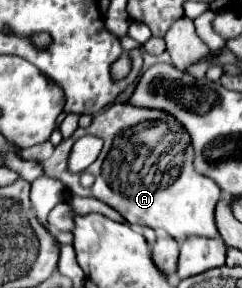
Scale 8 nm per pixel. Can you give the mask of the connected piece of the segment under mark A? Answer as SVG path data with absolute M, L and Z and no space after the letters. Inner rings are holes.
M113 103L105 111L97 113L93 121L95 119L97 129L77 129L69 139L63 139L59 145L45 141L29 149L17 149L17 153L25 160L39 159L39 163L45 167L45 177L61 181L71 195L95 197L107 203L109 207L117 209L131 225L145 225L155 231L161 229L179 243L189 237L219 237L213 211L221 197L221 189L211 179L199 175L193 169L193 149L189 135L171 115L157 109L141 109L127 103ZM139 113L143 113L143 123L139 123ZM83 135L95 135L103 139L103 149L99 157L87 167L87 171L95 175L95 183L89 189L81 187L79 175L67 171L69 149L73 147L73 141Z

